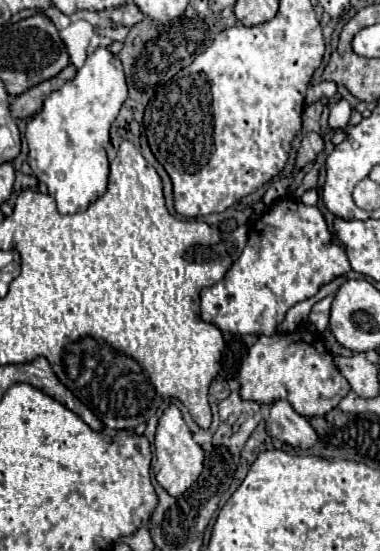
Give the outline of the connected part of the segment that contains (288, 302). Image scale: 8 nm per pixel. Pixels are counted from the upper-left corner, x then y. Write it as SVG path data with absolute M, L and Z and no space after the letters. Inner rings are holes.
M286 196L256 220L244 252L226 276L212 288L202 290L200 316L234 334L272 336L294 304L314 296L322 284L350 270L348 256L340 244L332 242L322 212Z

